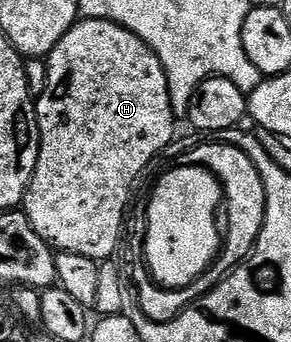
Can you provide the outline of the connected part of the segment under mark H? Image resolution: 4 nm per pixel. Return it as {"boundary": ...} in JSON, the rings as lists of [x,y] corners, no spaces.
{"boundary":[[[86,19],[74,23],[73,27],[55,45],[55,49],[47,57],[49,76],[45,88],[36,96],[37,128],[39,129],[39,157],[35,165],[35,173],[25,194],[23,210],[31,221],[35,233],[43,237],[43,241],[57,251],[67,253],[83,253],[83,257],[91,257],[98,261],[109,261],[114,258],[117,246],[121,243],[121,222],[125,219],[125,206],[129,203],[129,190],[137,179],[137,174],[168,145],[173,139],[173,110],[169,86],[165,76],[165,66],[159,61],[157,54],[135,33],[127,28],[112,23],[110,19]]]}

